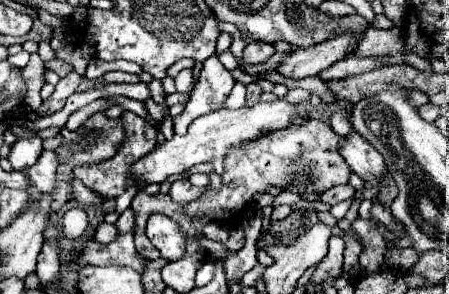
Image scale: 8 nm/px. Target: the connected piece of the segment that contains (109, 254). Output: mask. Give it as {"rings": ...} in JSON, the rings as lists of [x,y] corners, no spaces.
{"rings":[[[127,209],[115,223],[119,229],[117,241],[103,245],[93,240],[88,242],[81,251],[79,263],[81,265],[127,265],[135,271],[145,271],[145,257],[135,251],[133,237],[131,237],[131,209]]]}

